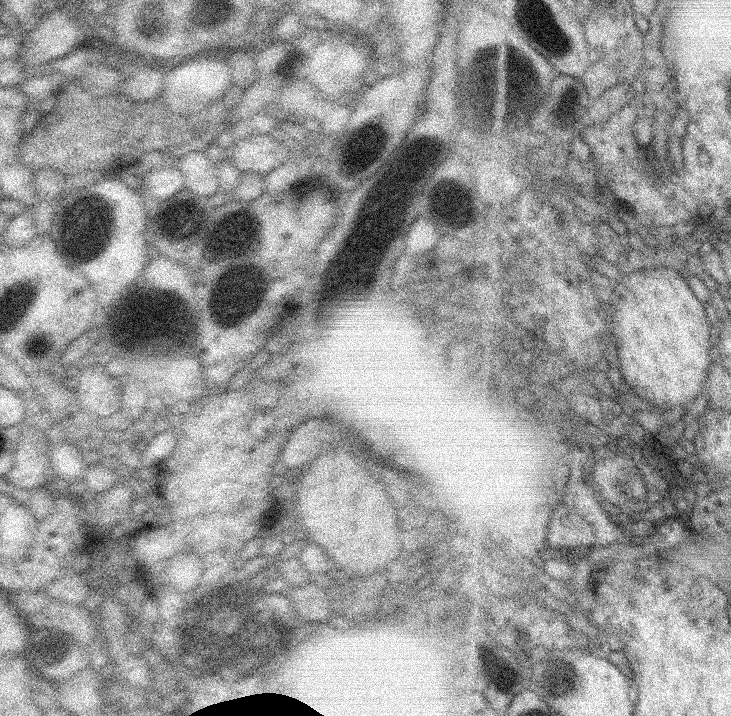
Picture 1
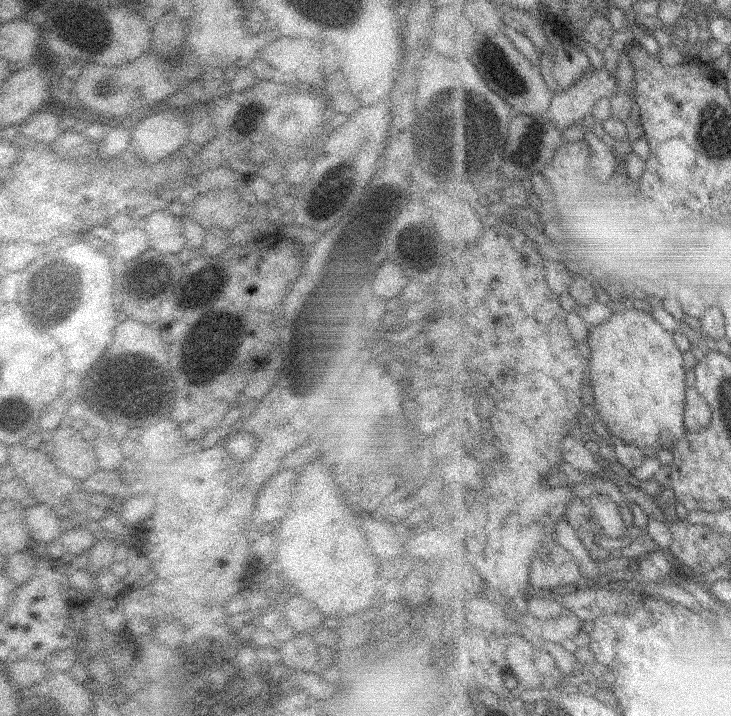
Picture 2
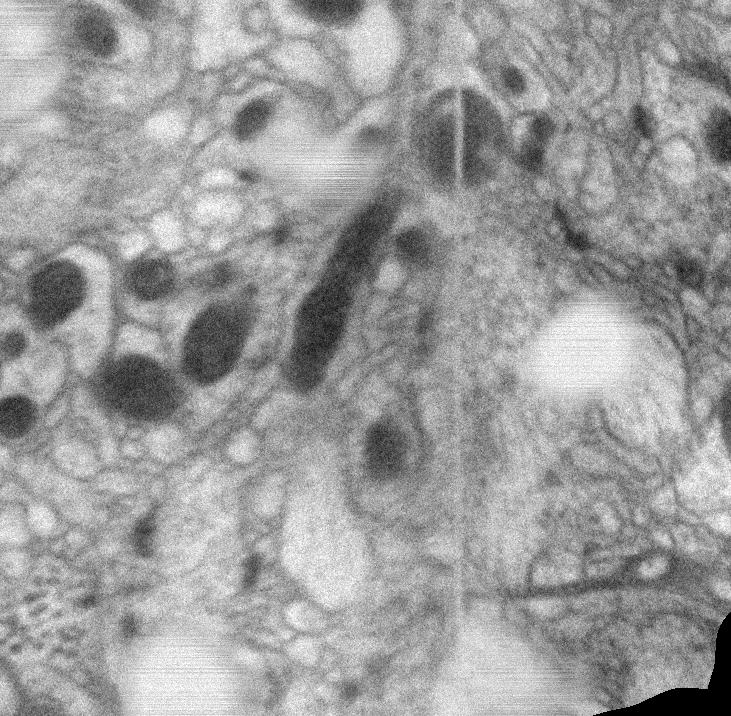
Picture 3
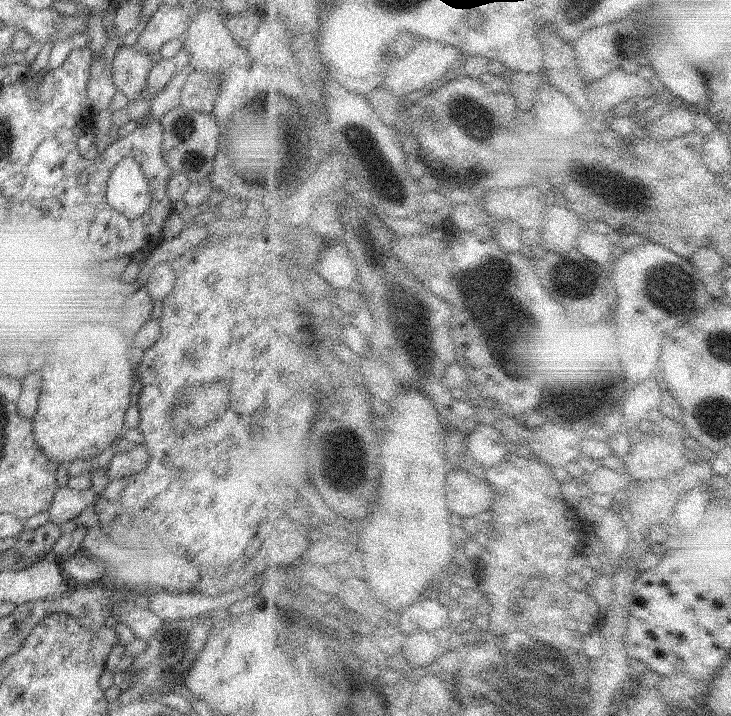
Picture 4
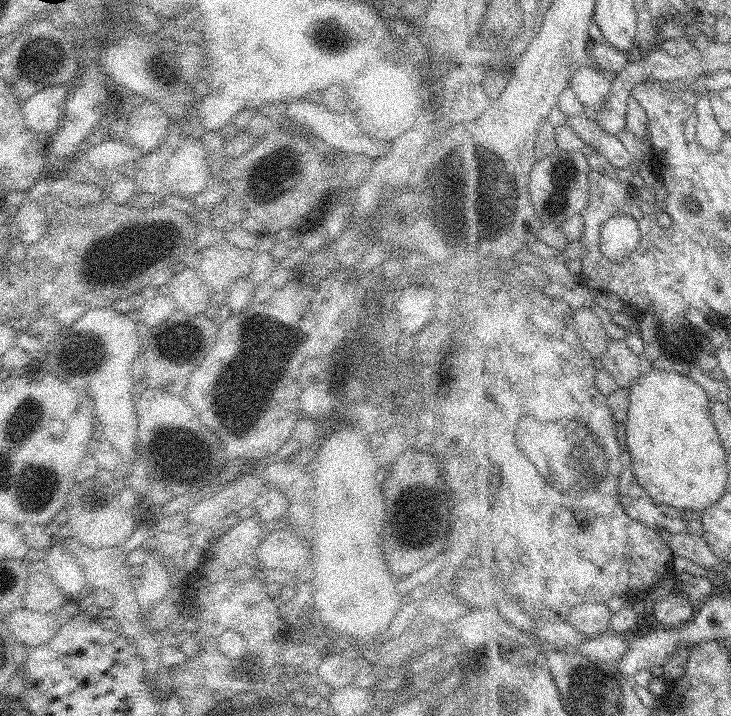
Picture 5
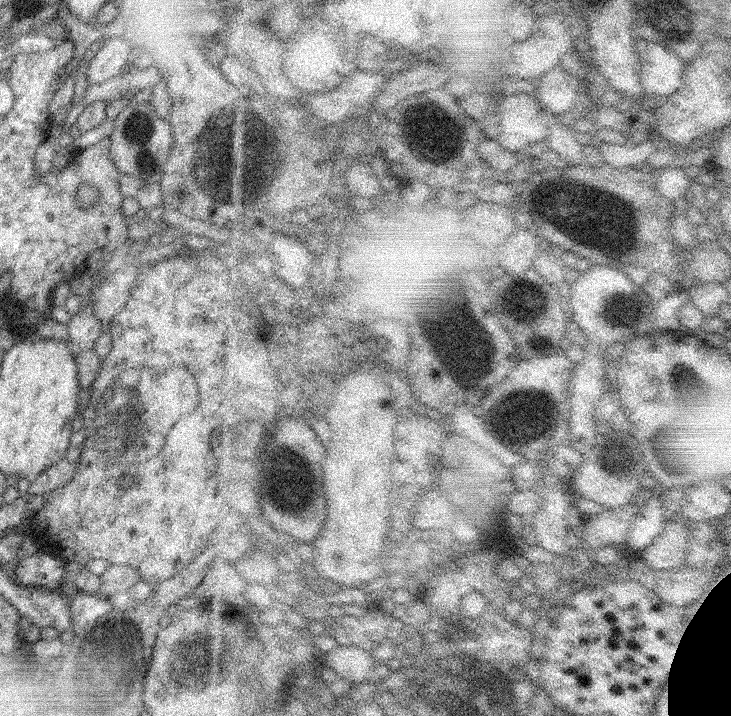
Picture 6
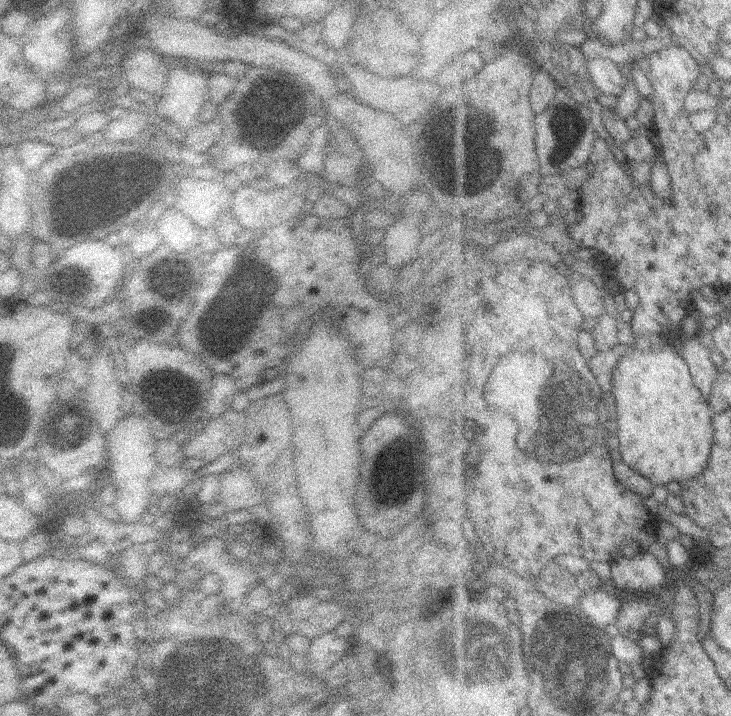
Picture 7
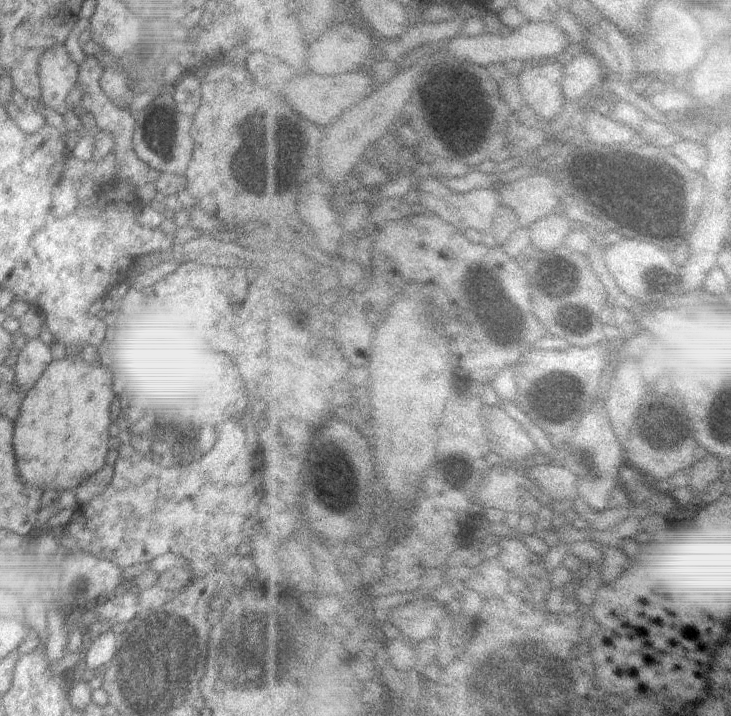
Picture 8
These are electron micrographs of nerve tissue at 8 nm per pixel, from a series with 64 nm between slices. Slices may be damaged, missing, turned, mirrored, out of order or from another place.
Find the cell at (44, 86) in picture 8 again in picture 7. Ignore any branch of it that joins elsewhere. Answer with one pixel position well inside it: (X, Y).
(715, 231)

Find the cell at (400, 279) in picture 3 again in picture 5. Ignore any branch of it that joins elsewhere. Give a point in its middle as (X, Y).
(416, 307)

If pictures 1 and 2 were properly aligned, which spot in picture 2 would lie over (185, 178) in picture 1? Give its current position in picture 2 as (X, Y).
(148, 238)

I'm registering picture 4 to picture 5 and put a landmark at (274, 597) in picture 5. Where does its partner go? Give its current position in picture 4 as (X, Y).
(486, 538)

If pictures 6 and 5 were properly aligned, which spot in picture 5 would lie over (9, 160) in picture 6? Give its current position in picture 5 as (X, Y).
(700, 200)

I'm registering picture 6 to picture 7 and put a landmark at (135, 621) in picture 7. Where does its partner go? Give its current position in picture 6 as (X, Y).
(540, 644)

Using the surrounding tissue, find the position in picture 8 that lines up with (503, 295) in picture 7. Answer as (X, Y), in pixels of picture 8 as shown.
(227, 295)

